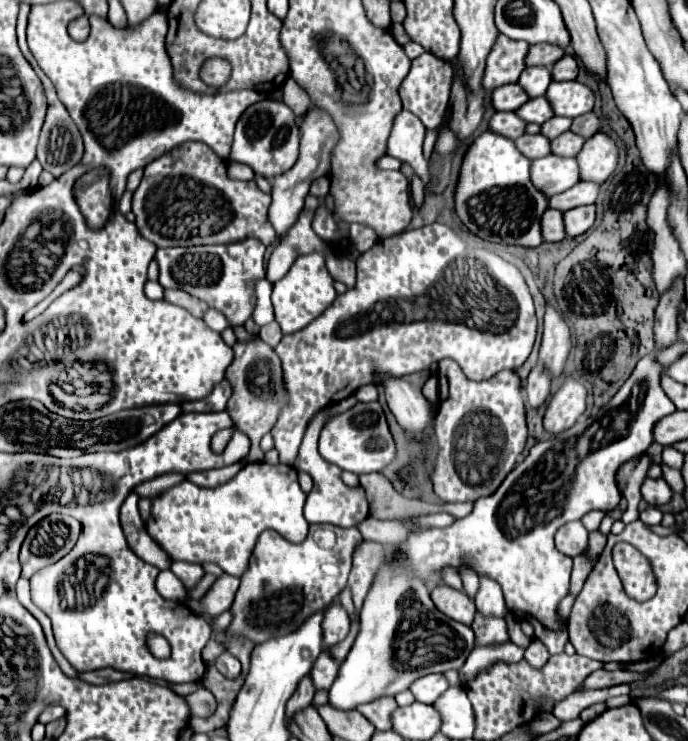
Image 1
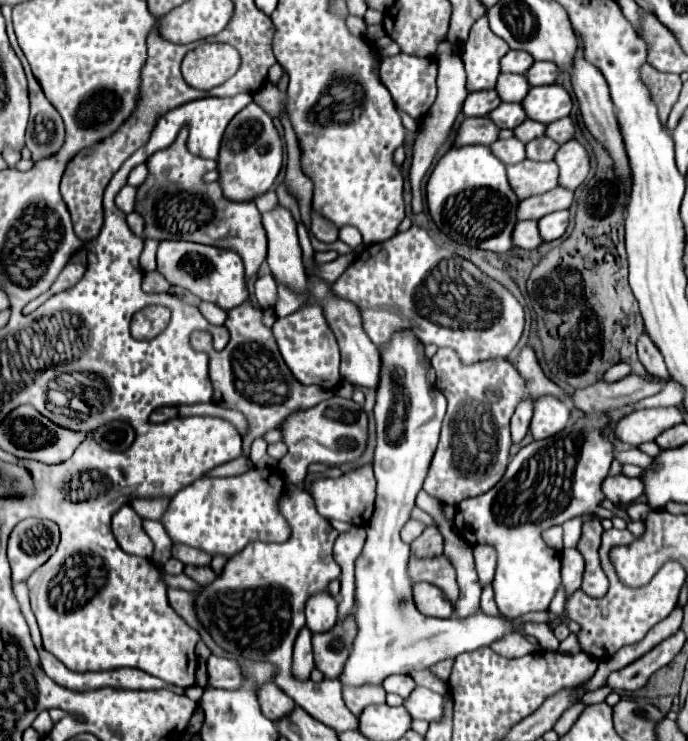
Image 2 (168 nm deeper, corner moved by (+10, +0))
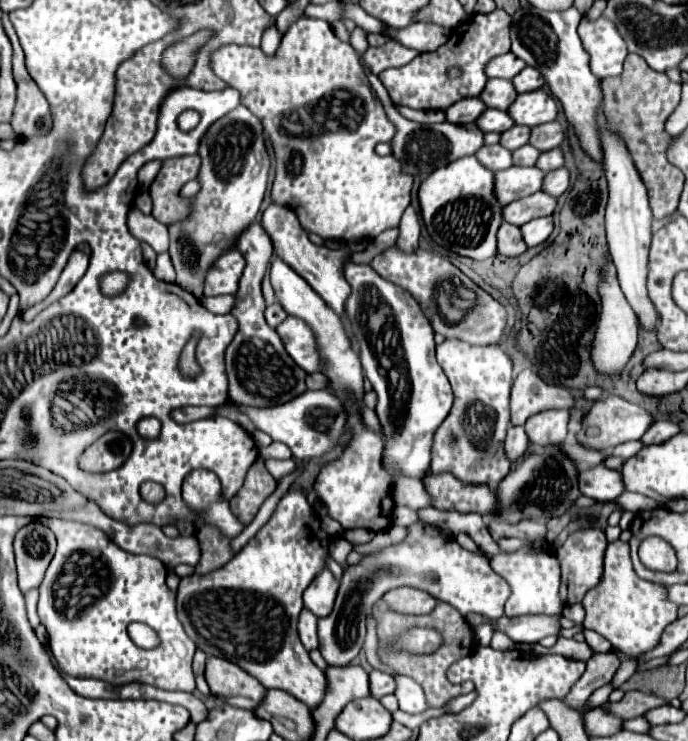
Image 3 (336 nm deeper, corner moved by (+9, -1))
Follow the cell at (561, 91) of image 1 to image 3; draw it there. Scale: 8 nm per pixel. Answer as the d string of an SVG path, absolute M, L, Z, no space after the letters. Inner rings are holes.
M537 89L529 93L521 93L517 101L509 107L509 115L517 125L527 125L527 127L537 127L549 121L555 121L559 113L557 101L551 93Z

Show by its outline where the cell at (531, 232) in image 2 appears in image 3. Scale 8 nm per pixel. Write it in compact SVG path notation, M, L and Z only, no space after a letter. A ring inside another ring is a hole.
M503 223L497 233L497 251L505 257L517 257L527 251L521 229L511 223Z

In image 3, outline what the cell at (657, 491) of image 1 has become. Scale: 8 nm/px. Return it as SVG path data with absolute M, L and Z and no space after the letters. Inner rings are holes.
M601 465L589 471L581 471L579 485L581 493L595 501L617 501L617 497L621 497L625 491L623 475Z

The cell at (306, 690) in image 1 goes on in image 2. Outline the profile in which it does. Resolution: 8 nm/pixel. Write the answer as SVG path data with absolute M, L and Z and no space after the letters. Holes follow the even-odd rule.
M304 626L296 638L294 644L294 662L292 662L292 670L294 676L300 680L306 680L314 668L314 658L312 658L312 632Z

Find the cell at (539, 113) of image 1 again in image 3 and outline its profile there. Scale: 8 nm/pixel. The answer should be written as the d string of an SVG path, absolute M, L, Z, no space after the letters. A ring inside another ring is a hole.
M485 109L485 113L475 123L481 125L481 129L485 129L485 133L487 131L503 133L515 125L511 115L507 111L501 111L501 109Z

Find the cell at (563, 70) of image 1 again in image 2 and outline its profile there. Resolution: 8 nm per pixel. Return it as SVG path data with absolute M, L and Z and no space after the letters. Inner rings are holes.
M534 62L530 72L526 74L528 76L528 82L532 86L542 86L542 84L552 84L556 82L556 76L558 76L558 68L556 64L552 62Z

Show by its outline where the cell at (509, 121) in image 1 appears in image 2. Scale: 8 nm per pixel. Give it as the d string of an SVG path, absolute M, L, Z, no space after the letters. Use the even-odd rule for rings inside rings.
M488 116L484 118L466 118L458 132L454 146L468 146L468 144L492 144L498 140L498 126L492 124Z

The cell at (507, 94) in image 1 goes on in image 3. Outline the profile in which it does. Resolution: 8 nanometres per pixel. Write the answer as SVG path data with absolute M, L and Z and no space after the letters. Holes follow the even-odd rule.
M469 97L469 99L461 99L455 105L451 105L449 109L445 109L445 115L451 123L473 123L477 121L477 117L487 109L487 105L479 99L479 97Z

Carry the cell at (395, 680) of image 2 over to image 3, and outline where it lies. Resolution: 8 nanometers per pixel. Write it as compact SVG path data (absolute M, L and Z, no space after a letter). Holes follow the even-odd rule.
M371 671L369 673L369 687L371 687L371 695L381 699L383 695L389 695L389 693L395 691L395 679L387 673Z

